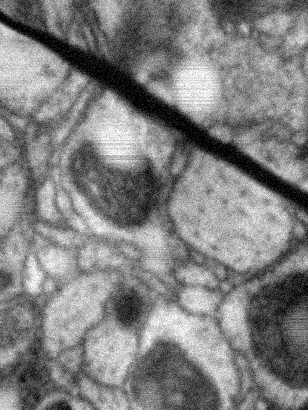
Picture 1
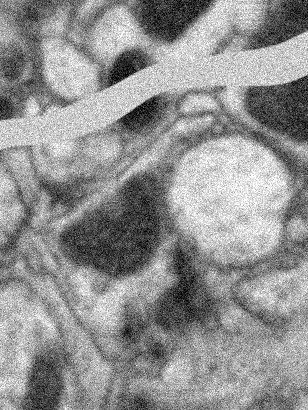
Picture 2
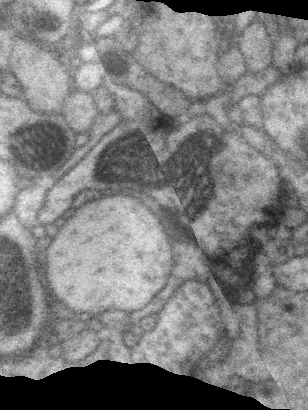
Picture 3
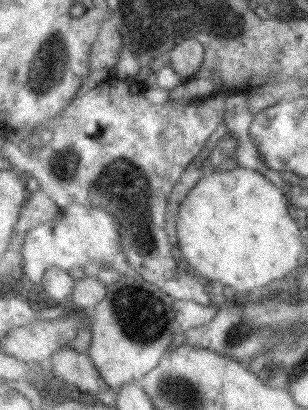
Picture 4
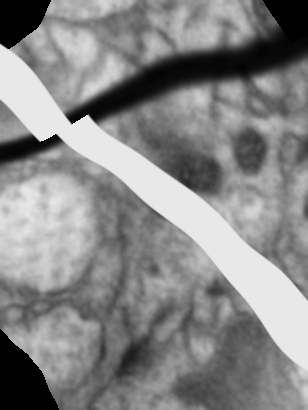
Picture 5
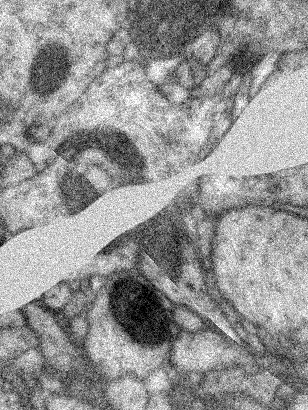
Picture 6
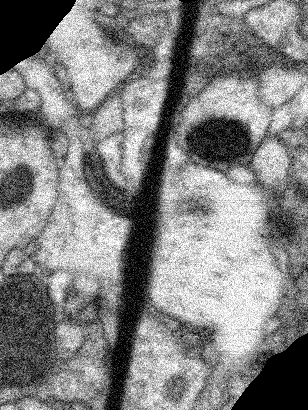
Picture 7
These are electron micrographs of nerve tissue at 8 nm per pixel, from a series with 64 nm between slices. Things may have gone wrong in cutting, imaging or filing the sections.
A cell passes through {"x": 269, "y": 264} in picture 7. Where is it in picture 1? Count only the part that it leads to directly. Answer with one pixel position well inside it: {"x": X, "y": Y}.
{"x": 229, "y": 203}

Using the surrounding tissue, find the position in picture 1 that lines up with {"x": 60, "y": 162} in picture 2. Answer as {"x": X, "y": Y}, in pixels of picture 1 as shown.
{"x": 56, "y": 250}

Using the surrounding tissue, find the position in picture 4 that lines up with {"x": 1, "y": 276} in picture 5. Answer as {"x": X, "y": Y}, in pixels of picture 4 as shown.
{"x": 301, "y": 228}

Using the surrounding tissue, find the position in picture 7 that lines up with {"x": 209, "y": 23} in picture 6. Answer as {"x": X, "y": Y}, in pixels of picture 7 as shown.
{"x": 57, "y": 348}

